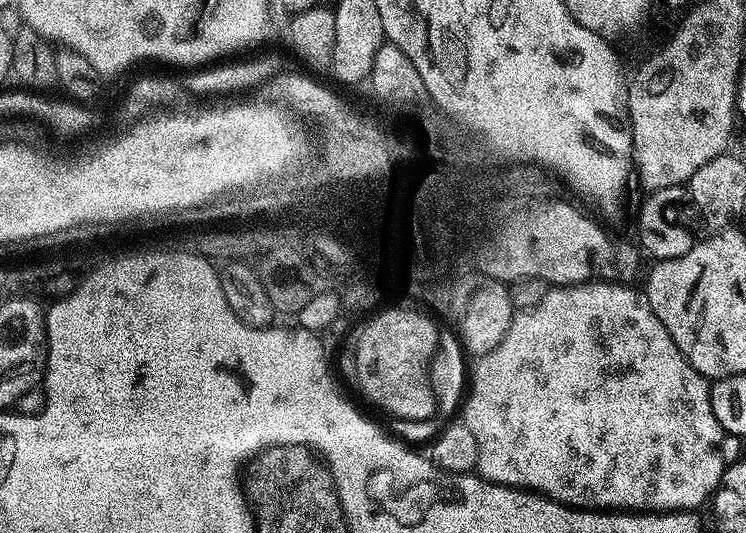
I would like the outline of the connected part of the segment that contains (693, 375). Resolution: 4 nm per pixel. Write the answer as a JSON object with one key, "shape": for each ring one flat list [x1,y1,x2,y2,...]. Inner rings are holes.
{"shape":[[597,278,586,284,569,284,567,286,549,287,548,293,536,306,530,306,528,309,517,311,513,315,510,322,510,330,506,330,506,334,502,338,502,342,494,350,490,350,482,357,475,361,476,369,471,369,470,383,466,388,466,399,462,404,462,422,466,426,470,426,470,434,474,434,474,442,478,442,478,462,476,463,476,472,483,479,491,482,491,484,505,484,508,488,522,488,530,492,539,492,542,496,549,496,552,500,556,500,559,504,571,504,574,508,583,508,585,510,623,510,625,512,686,512,696,510,699,504,709,499,716,487,720,485,720,479,724,473,726,463,720,456,720,440,723,439,725,433,720,428,718,418,714,418,714,410,712,409,712,390,708,377,704,376,698,370,694,370,694,366,690,366,690,362,682,354,682,350,678,350,678,346,674,346,674,338,670,338,670,334,666,334,666,326,662,326,662,322,658,322,658,318,654,314,654,310,650,306,647,296,643,291,627,288,624,284,616,284,620,282,605,282,603,279]]}

